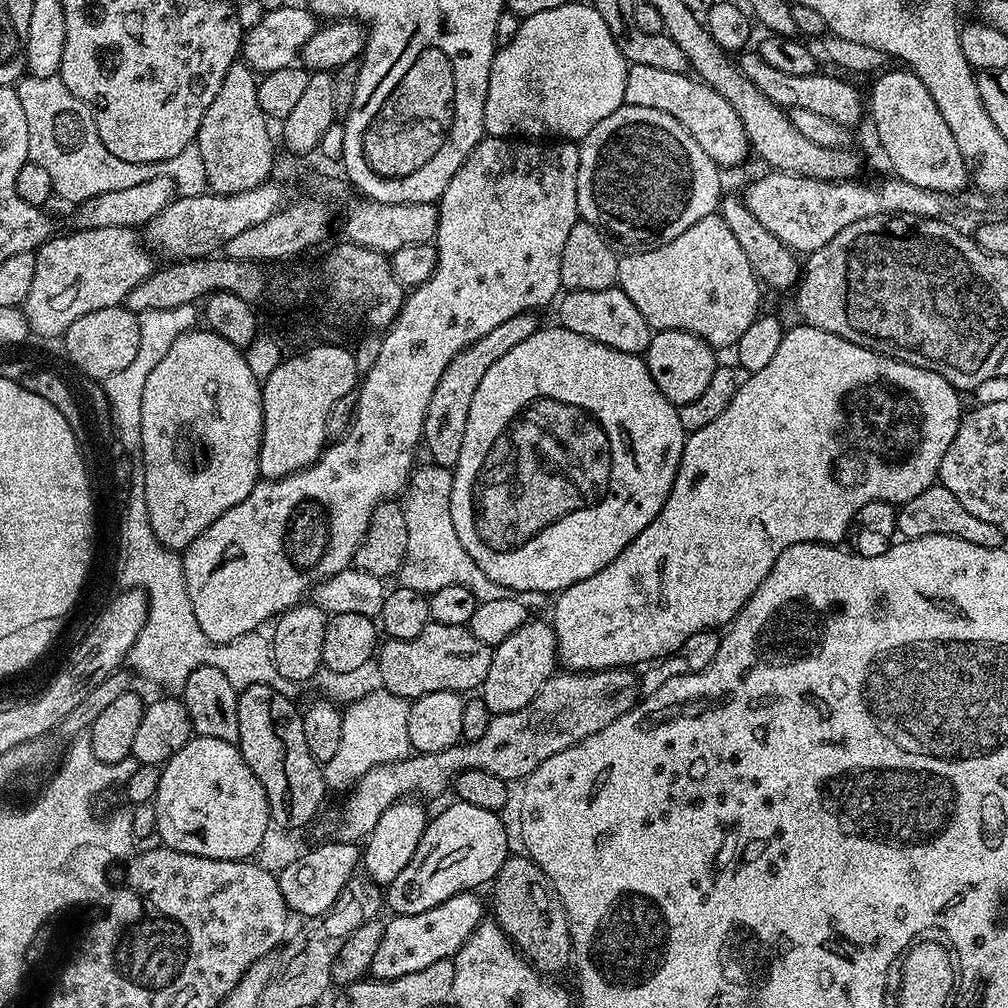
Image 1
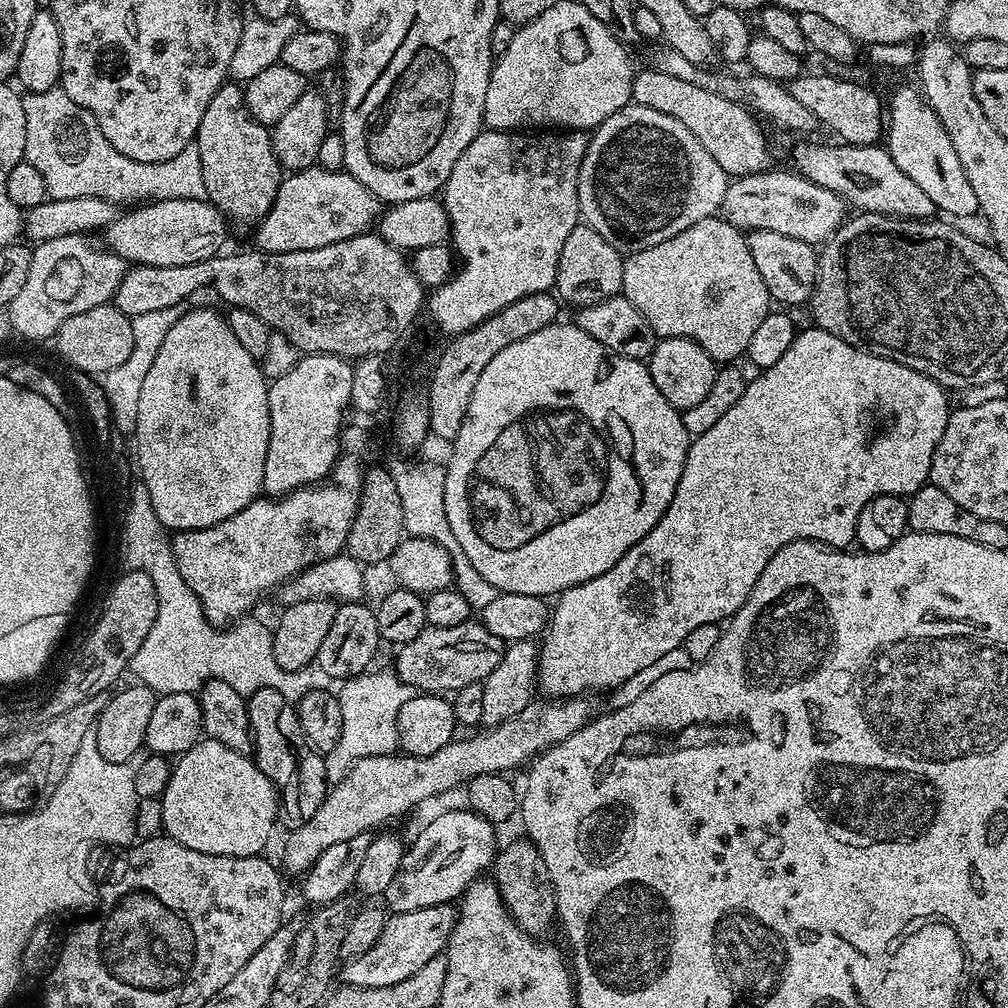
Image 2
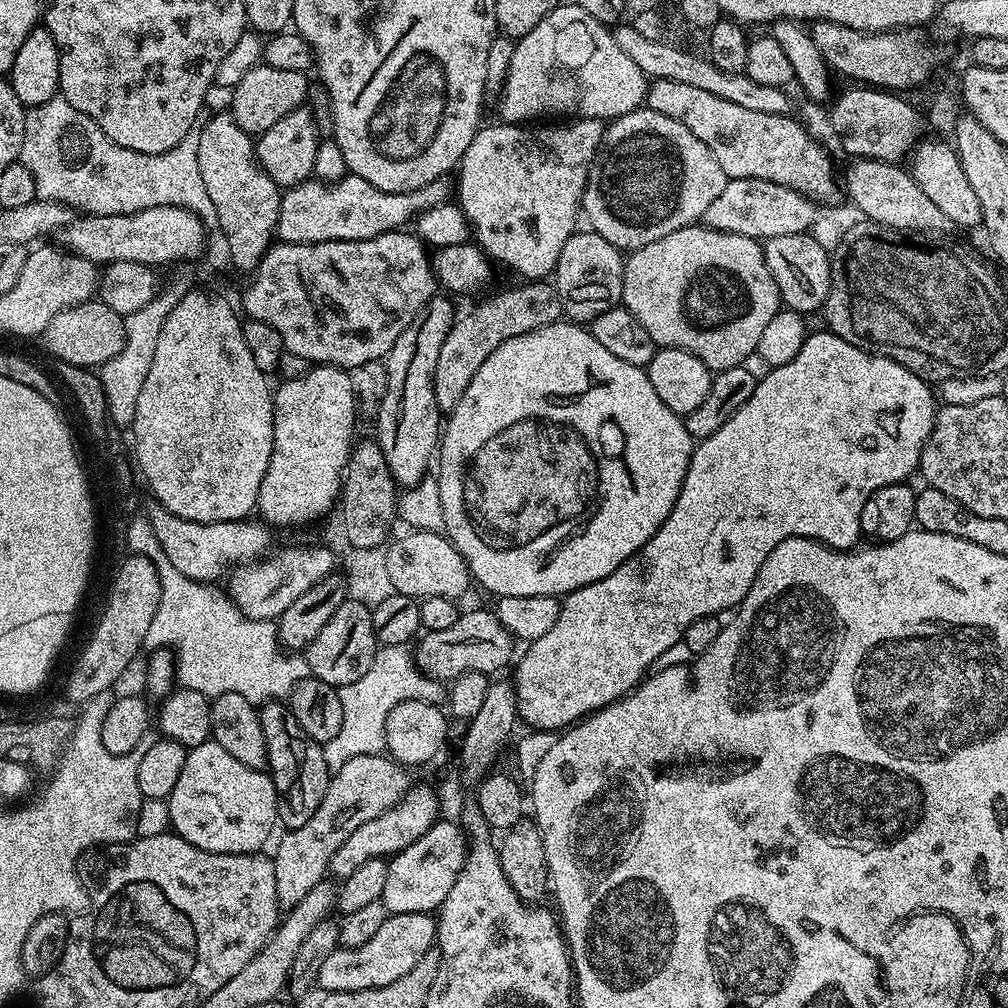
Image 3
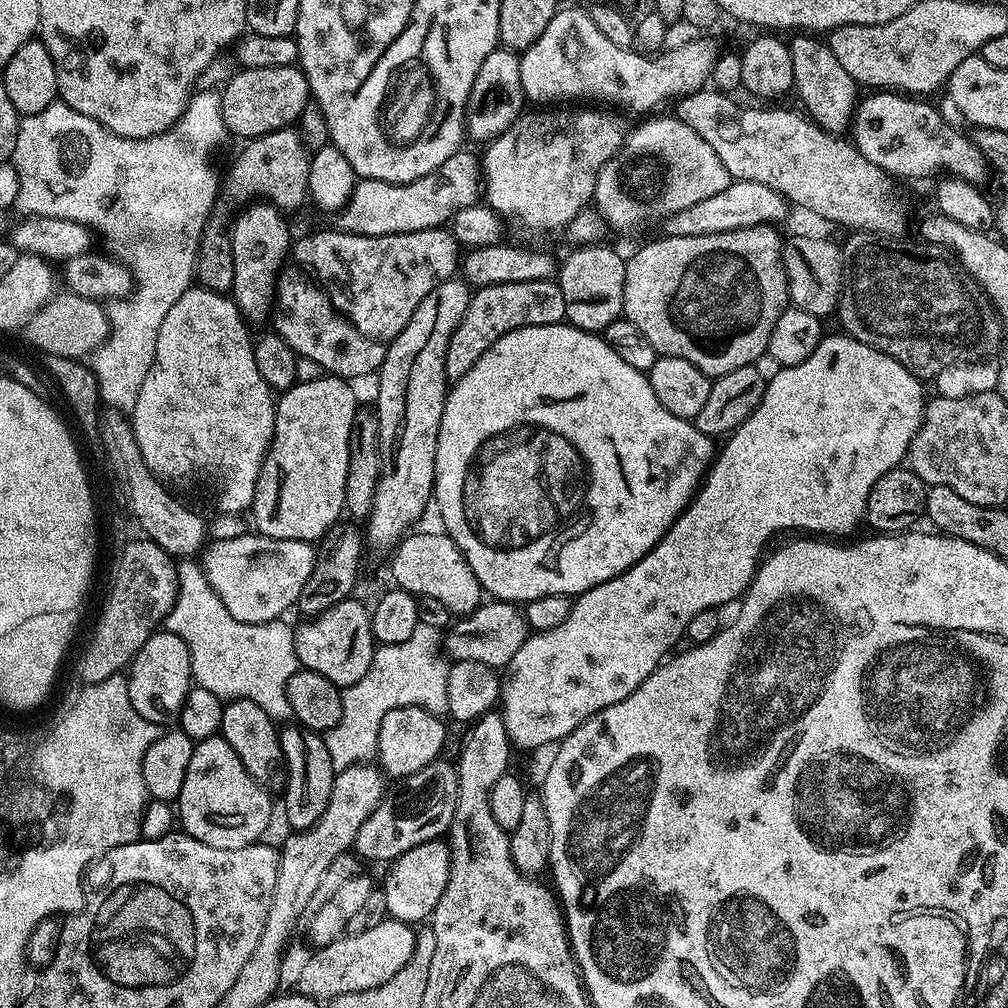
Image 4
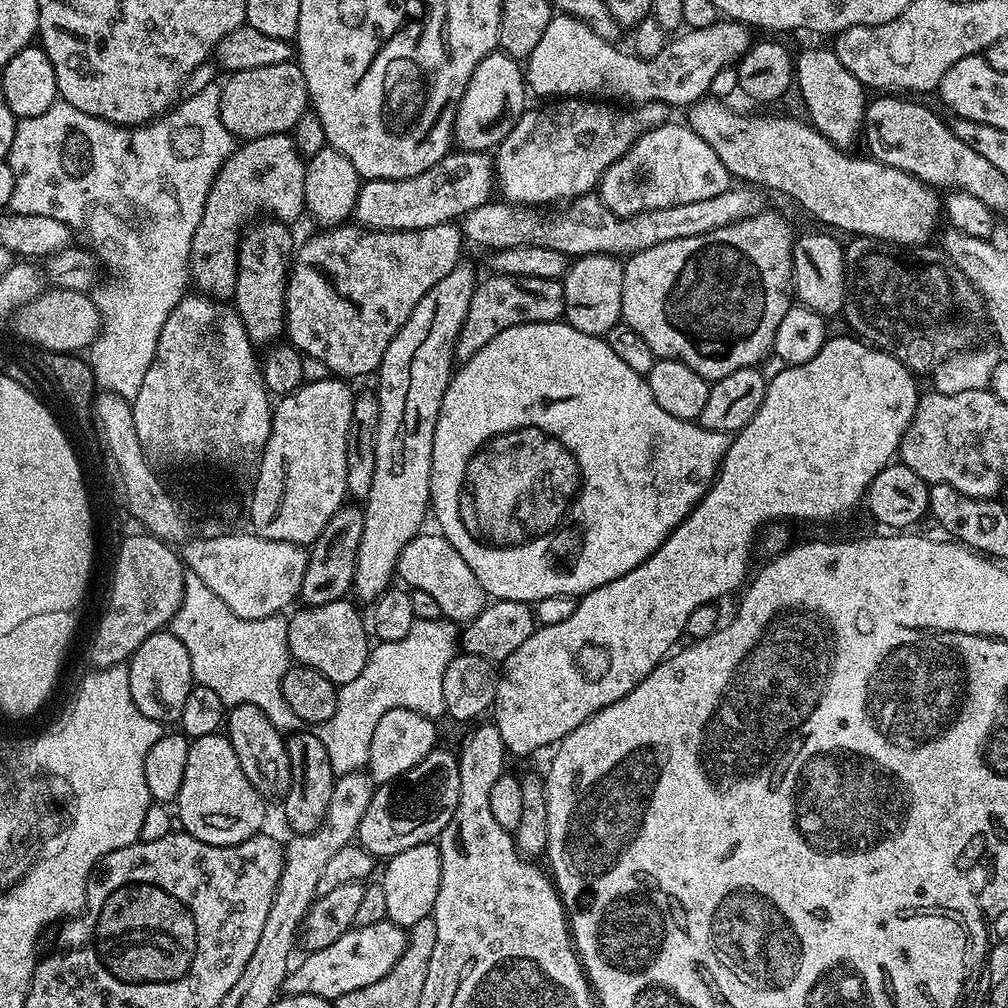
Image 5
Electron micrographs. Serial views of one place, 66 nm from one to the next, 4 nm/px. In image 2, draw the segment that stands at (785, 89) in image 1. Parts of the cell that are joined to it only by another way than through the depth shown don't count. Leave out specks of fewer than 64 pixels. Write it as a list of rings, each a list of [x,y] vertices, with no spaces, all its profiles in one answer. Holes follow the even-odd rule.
[[[808,76],[787,81],[786,87],[794,98],[813,112],[814,118],[833,132],[845,144],[875,145],[882,136],[882,100],[868,88],[843,80],[840,76]],[[881,108],[881,112],[880,112]],[[841,136],[841,137],[840,137]],[[880,136],[880,139],[878,139]]]

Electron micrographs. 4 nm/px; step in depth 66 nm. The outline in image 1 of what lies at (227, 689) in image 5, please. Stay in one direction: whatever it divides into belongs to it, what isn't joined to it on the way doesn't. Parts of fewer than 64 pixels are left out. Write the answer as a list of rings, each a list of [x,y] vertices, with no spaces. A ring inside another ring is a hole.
[[[148,600],[148,611],[152,614],[152,620],[146,618],[146,626],[142,626],[141,630],[144,636],[139,633],[128,652],[126,664],[133,673],[141,672],[146,679],[153,680],[156,684],[179,689],[186,678],[190,678],[193,670],[209,664],[218,666],[218,670],[230,678],[237,690],[249,688],[252,684],[269,684],[279,692],[289,691],[290,681],[278,674],[272,661],[272,646],[267,635],[253,634],[229,644],[212,644],[206,634],[202,634],[202,630],[196,632],[198,618],[192,620],[194,612],[188,612],[184,604],[176,604],[176,600],[172,600],[172,604],[156,604],[156,600]]]

